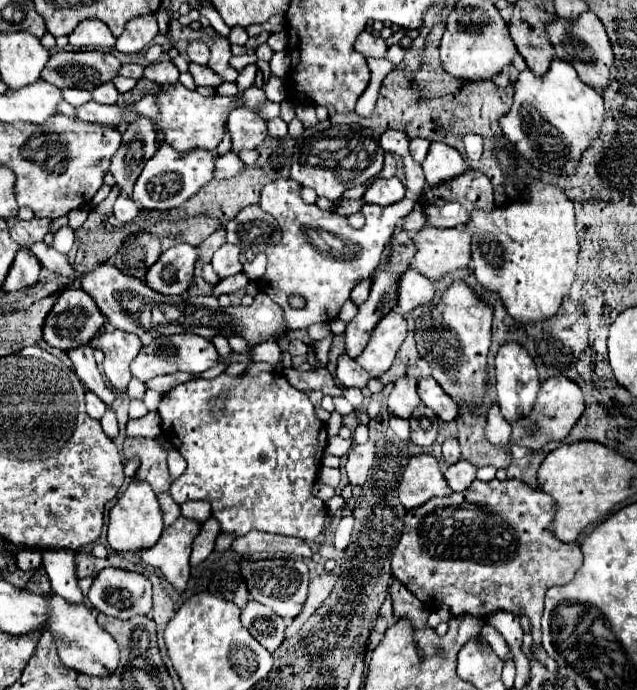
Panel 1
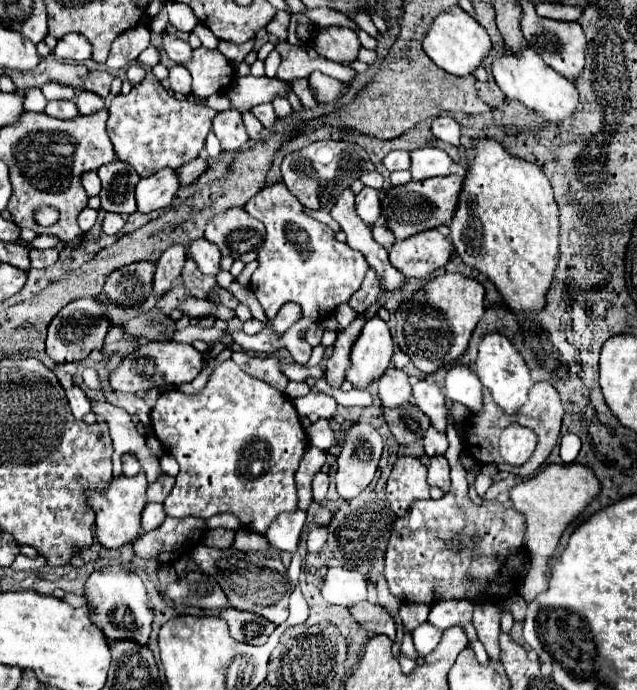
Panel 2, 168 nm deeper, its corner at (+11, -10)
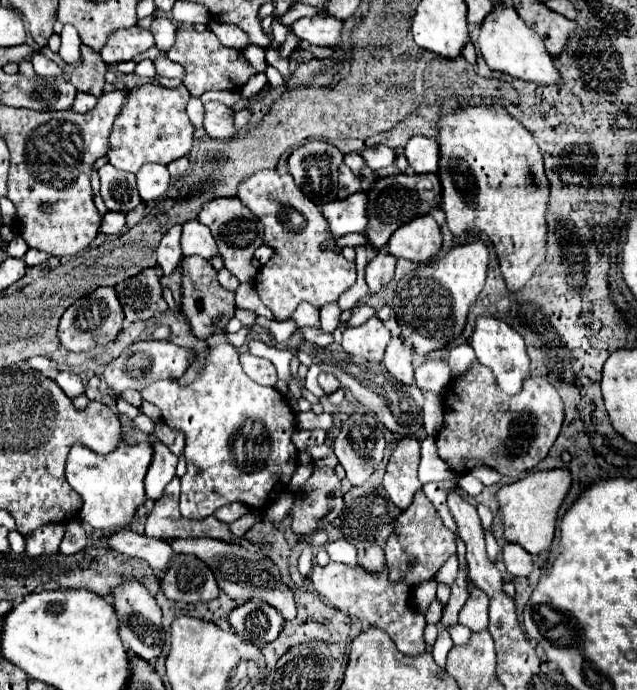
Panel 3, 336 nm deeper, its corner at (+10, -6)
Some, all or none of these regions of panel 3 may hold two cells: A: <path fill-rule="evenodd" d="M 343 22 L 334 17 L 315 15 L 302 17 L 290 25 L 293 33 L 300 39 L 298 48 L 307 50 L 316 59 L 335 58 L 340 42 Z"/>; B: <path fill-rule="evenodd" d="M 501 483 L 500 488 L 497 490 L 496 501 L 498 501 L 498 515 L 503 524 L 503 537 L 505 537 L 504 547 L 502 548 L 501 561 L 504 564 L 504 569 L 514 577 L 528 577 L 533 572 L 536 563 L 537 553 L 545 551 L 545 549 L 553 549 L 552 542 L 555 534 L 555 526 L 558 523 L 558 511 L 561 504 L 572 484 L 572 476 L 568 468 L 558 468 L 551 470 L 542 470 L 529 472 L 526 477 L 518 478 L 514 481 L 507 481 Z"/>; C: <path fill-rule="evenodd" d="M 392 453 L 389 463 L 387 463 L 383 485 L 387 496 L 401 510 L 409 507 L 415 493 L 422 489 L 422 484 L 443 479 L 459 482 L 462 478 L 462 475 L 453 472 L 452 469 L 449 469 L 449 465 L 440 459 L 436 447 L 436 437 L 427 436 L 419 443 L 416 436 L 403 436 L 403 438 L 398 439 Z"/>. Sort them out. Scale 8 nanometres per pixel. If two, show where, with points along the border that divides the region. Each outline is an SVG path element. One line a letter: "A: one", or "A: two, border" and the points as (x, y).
A: two, border (300, 40), (303, 38), (312, 44), (330, 46), (335, 49)
B: two, border (507, 542), (515, 542), (535, 557)
C: two, border (420, 443), (417, 477), (421, 484)

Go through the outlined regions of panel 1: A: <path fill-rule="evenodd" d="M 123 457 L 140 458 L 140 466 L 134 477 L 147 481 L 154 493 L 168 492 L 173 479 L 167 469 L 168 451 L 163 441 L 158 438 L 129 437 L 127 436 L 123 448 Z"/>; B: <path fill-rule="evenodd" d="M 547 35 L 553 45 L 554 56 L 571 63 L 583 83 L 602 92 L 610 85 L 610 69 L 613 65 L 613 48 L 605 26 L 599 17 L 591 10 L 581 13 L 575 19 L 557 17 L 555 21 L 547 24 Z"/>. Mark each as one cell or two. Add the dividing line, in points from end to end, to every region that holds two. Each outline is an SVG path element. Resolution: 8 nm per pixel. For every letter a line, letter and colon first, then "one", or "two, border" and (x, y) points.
A: one
B: one

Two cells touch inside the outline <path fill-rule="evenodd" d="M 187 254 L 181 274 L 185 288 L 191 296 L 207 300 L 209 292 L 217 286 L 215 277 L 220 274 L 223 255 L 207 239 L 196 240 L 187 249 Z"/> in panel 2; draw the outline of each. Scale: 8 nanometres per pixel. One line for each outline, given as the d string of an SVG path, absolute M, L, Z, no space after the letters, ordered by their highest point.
M207 239L196 240L196 242L192 243L191 247L187 249L187 254L194 259L198 270L204 273L204 275L210 275L215 278L220 274L220 261L223 255L220 249L213 243L209 243Z
M189 256L186 258L181 278L183 279L186 286L185 288L188 290L189 294L197 299L207 300L209 292L213 287L217 286L216 279L200 272L194 259Z

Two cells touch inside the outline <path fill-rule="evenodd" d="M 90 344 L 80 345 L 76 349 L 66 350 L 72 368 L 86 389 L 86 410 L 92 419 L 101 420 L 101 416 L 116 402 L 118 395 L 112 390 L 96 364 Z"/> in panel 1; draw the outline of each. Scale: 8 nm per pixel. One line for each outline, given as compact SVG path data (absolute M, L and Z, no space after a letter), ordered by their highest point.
M80 345L76 349L66 350L67 356L73 363L72 368L82 386L95 393L100 401L111 407L116 402L118 395L105 380L103 372L100 372L95 357L93 357L93 350L89 345Z
M86 390L85 393L86 410L92 419L101 420L101 416L105 413L109 407L106 403L99 400L99 397L95 393Z

